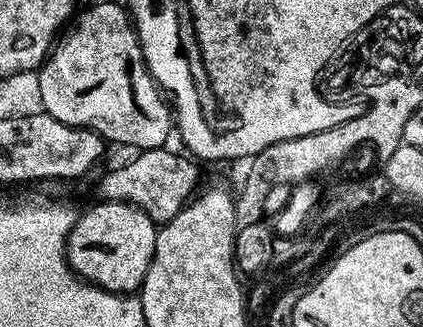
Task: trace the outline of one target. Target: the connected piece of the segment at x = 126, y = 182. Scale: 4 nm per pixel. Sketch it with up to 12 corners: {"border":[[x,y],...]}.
{"border":[[161,146],[105,172],[98,198],[157,225],[200,186],[200,164]]}

